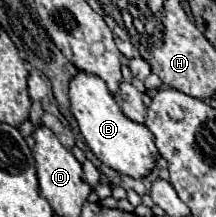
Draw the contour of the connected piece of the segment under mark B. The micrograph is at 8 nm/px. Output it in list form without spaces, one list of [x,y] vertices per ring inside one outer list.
[[[80,71],[70,83],[70,105],[72,105],[72,113],[78,121],[78,127],[84,135],[88,147],[104,165],[108,165],[108,167],[116,169],[118,173],[128,175],[132,179],[146,177],[154,169],[160,153],[156,149],[150,129],[146,125],[130,121],[120,111],[118,103],[114,101],[106,83],[100,77]]]

